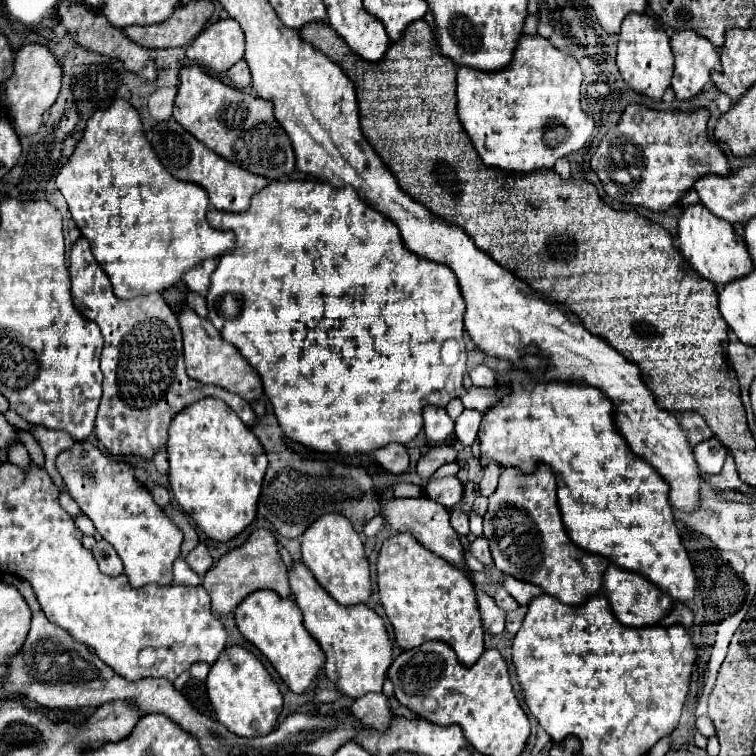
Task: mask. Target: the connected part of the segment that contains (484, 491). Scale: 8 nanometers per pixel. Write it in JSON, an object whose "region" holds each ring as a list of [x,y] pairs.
{"region":[[[489,463],[483,469],[483,479],[479,483],[479,491],[483,497],[489,497],[495,489],[497,489],[497,481],[499,481],[499,465],[497,463]]]}

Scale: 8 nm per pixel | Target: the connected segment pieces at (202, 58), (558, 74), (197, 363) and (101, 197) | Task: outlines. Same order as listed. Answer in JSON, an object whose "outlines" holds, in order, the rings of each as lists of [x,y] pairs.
{"outlines":[[[[225,19],[205,27],[187,47],[187,57],[213,73],[225,73],[245,55],[245,35],[237,21]]],[[[523,35],[515,49],[513,61],[501,71],[477,71],[471,67],[457,69],[457,113],[463,129],[473,141],[479,157],[487,167],[501,171],[529,173],[535,169],[553,169],[555,161],[579,151],[591,137],[595,123],[581,109],[579,87],[583,81],[581,67],[573,55],[555,49],[541,35]]],[[[183,307],[179,311],[179,325],[183,333],[185,365],[189,377],[207,385],[219,385],[231,393],[237,393],[239,397],[245,397],[245,401],[253,401],[261,397],[263,385],[259,373],[245,361],[245,357],[233,345],[221,339],[221,335],[217,333],[217,329],[209,319],[201,319],[191,307]]],[[[115,101],[109,109],[103,109],[103,111],[95,111],[89,121],[87,121],[87,127],[85,127],[85,133],[81,137],[81,141],[77,143],[73,155],[69,157],[69,161],[61,167],[59,175],[57,175],[57,189],[63,193],[67,205],[69,205],[69,213],[73,217],[73,221],[77,223],[77,227],[81,229],[81,233],[89,239],[91,243],[91,251],[95,255],[95,261],[101,265],[101,269],[107,273],[107,277],[111,279],[113,283],[113,291],[119,299],[131,299],[131,297],[137,297],[137,295],[149,295],[149,293],[161,293],[169,287],[173,287],[185,273],[185,269],[205,261],[205,259],[219,259],[221,253],[233,249],[235,245],[235,235],[231,231],[217,231],[213,229],[207,219],[205,219],[205,213],[207,213],[207,207],[209,207],[209,197],[205,193],[205,189],[201,189],[199,185],[195,183],[189,183],[189,181],[179,181],[177,177],[173,177],[159,161],[159,157],[153,153],[153,147],[151,143],[145,139],[145,131],[143,131],[143,123],[141,123],[141,115],[139,111],[129,103],[129,101]]]]}

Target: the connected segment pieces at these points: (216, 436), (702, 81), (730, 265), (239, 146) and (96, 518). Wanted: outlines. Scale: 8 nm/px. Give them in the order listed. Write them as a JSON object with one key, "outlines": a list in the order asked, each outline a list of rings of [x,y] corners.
{"outlines":[[[[217,399],[183,409],[169,427],[169,483],[179,507],[215,541],[231,541],[245,531],[255,515],[267,455],[253,431]]],[[[675,31],[671,51],[675,55],[671,87],[679,101],[689,101],[699,95],[711,81],[711,71],[721,71],[719,51],[693,31]]],[[[691,205],[683,211],[683,217],[679,219],[679,249],[683,257],[691,263],[691,267],[707,281],[715,283],[717,287],[723,287],[739,277],[749,275],[755,265],[747,253],[747,245],[743,237],[739,237],[727,221],[721,221],[719,217],[711,215],[701,205]]],[[[197,65],[185,67],[179,73],[173,117],[205,147],[269,181],[283,179],[295,169],[293,147],[283,127],[273,117],[273,105],[261,97],[225,85]]],[[[87,441],[77,443],[57,455],[57,471],[61,473],[69,495],[79,509],[93,521],[99,535],[111,543],[125,565],[125,575],[133,587],[149,583],[171,585],[173,563],[179,557],[183,533],[149,497],[149,491],[135,479],[133,467],[111,459]]]]}

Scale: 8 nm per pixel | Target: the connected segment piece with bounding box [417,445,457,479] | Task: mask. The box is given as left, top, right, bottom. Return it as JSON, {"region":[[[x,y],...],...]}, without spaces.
{"region":[[[439,445],[429,449],[419,461],[417,461],[417,473],[423,479],[429,479],[441,465],[445,463],[453,463],[457,459],[457,451],[449,445]]]}

